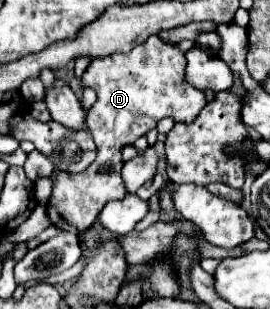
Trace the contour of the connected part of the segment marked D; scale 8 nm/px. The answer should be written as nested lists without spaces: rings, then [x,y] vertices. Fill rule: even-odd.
[[[151,35],[145,43],[133,47],[127,53],[117,51],[111,57],[101,57],[91,61],[89,69],[81,77],[81,87],[91,87],[97,93],[97,101],[93,103],[91,109],[87,109],[87,119],[85,119],[93,135],[93,141],[97,143],[97,159],[81,173],[57,171],[53,175],[53,193],[47,203],[47,213],[55,227],[73,233],[87,231],[91,223],[97,219],[97,215],[101,213],[105,203],[127,195],[121,177],[121,169],[123,169],[121,149],[133,145],[141,135],[151,131],[157,125],[157,121],[161,121],[163,117],[173,117],[177,123],[189,123],[199,115],[199,111],[207,105],[207,99],[203,91],[195,89],[185,81],[185,67],[187,67],[187,59],[185,53],[179,49],[179,45],[165,43],[159,39],[159,35]]]

